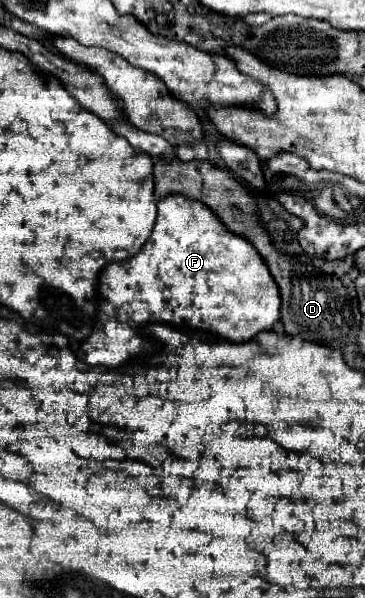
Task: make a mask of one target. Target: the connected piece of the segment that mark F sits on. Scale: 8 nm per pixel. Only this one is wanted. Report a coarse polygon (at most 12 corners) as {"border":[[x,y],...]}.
{"border":[[183,194],[105,266],[87,366],[143,324],[245,342],[279,320],[265,260]]}

